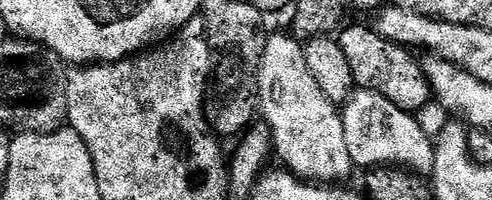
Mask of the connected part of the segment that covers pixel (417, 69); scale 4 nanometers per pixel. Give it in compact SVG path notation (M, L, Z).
M357 24L354 28L342 27L339 32L339 43L350 64L351 74L358 89L370 88L387 97L395 106L405 112L417 114L425 104L430 103L431 89L425 76L425 69L412 56L408 47L397 44L378 34L372 27L364 28Z

